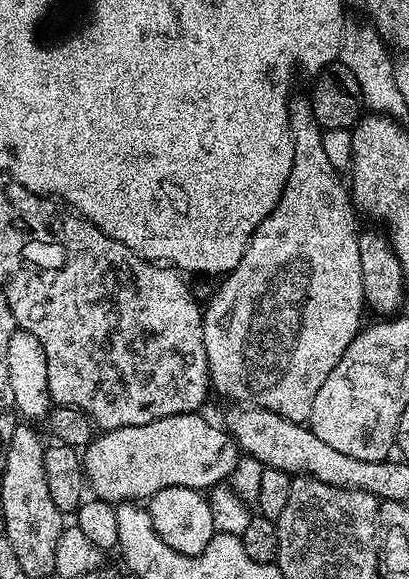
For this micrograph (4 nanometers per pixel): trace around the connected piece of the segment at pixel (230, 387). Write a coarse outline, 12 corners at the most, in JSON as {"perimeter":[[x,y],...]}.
{"perimeter":[[307,98],[294,165],[203,308],[208,378],[307,424],[366,304]]}

